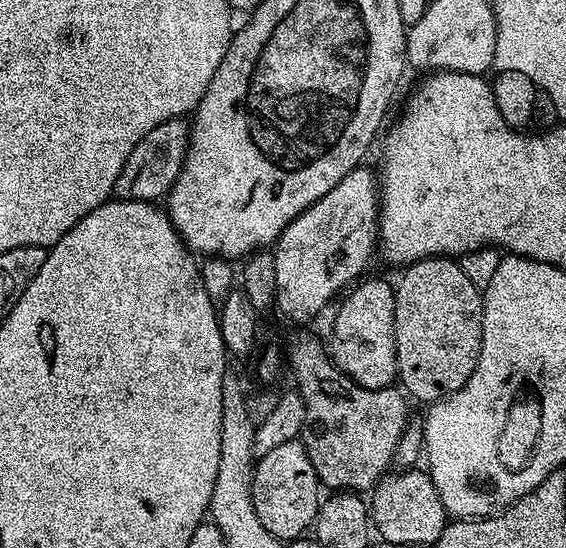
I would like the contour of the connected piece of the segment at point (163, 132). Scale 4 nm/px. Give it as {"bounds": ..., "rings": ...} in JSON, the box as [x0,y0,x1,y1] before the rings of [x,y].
{"bounds":[115,118,189,201],"rings":[[[184,118],[167,120],[162,122],[162,126],[154,126],[154,130],[150,130],[150,134],[146,134],[146,138],[142,138],[134,150],[130,150],[130,158],[126,166],[122,166],[122,174],[118,174],[115,195],[126,200],[163,201],[184,165],[189,131],[189,121]]]}

